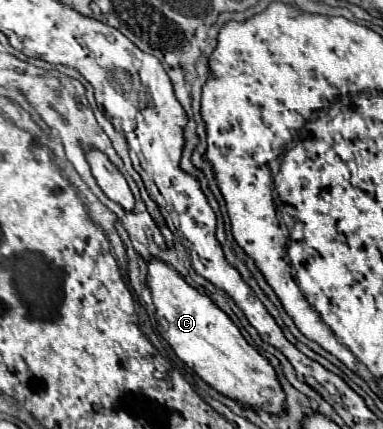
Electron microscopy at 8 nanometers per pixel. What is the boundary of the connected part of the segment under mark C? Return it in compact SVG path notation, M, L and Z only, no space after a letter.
M153 255L145 257L145 285L157 309L157 331L205 383L245 407L259 407L265 413L283 411L285 395L273 367L243 339L235 323L205 293L193 289L173 267Z

